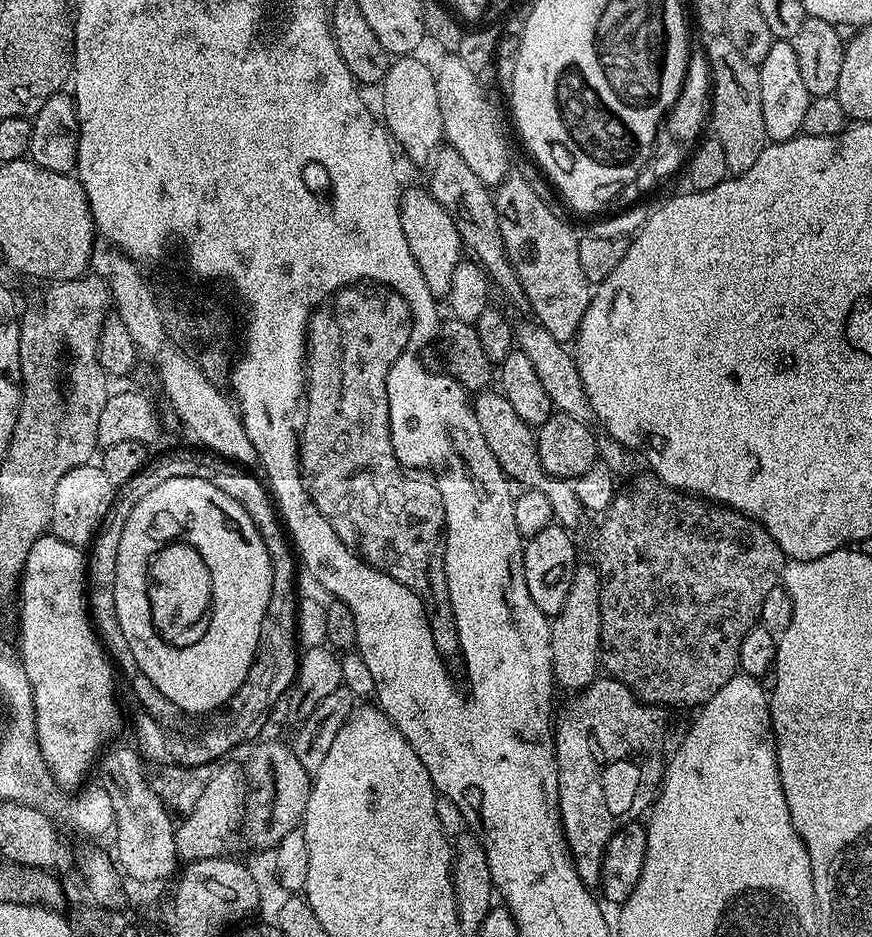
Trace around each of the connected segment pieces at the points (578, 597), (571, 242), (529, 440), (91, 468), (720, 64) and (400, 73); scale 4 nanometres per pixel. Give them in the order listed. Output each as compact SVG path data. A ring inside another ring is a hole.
M584 562L577 563L576 573L562 610L551 617L552 626L552 674L557 685L579 690L597 679L600 668L600 573Z
M509 174L501 184L495 185L492 197L498 218L498 230L502 232L502 243L506 246L506 254L510 258L510 266L514 266L514 274L518 274L518 282L526 290L528 308L533 312L535 323L545 328L556 340L568 342L580 331L580 323L588 309L594 292L590 287L586 274L582 274L582 265L578 263L578 236L564 220L556 217L556 212L536 193L536 188L524 176Z
M499 390L475 393L472 409L478 418L478 427L482 429L482 438L486 438L486 446L490 446L490 454L494 454L494 458L498 458L498 466L502 466L509 481L515 482L517 485L520 483L521 489L542 490L542 494L546 494L546 499L549 500L552 507L555 523L572 526L580 514L582 515L582 507L575 496L573 481L551 476L541 466L533 425L522 422L522 418L518 418L518 414L514 414L514 406L510 406L504 393Z
M89 462L80 464L70 474L65 474L54 486L54 502L52 503L52 523L50 525L51 535L57 536L62 542L70 542L75 548L83 549L91 545L96 538L96 533L100 531L107 518L107 512L111 510L112 504L117 498L117 485L110 482L106 470L102 470L99 463Z
M726 34L707 37L702 47L712 71L710 128L716 131L713 132L714 139L722 142L729 173L739 174L750 170L750 166L758 162L758 154L762 154L765 144L769 143L766 122L762 122L760 69L757 65L746 62L742 54L738 54L734 42L730 42Z
M415 55L397 57L391 61L386 78L380 83L380 90L380 112L389 135L398 144L400 142L410 159L427 163L432 153L441 145L444 132L433 67L429 67Z

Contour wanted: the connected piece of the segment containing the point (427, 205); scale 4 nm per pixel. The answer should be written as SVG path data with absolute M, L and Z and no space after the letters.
M412 188L409 192L407 189L400 197L402 234L406 234L406 242L410 242L410 254L414 254L426 278L426 286L430 286L432 292L444 294L452 285L452 275L462 259L460 235L452 215L436 201L431 192L420 188Z

